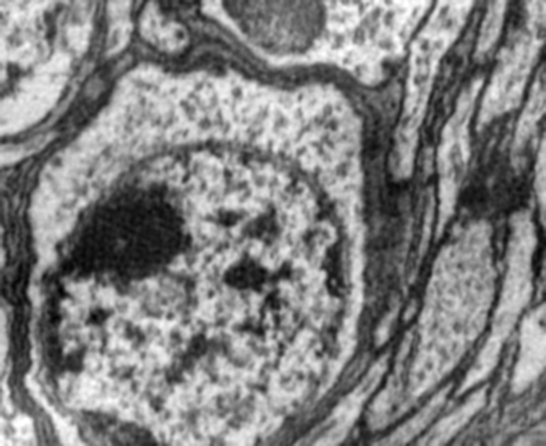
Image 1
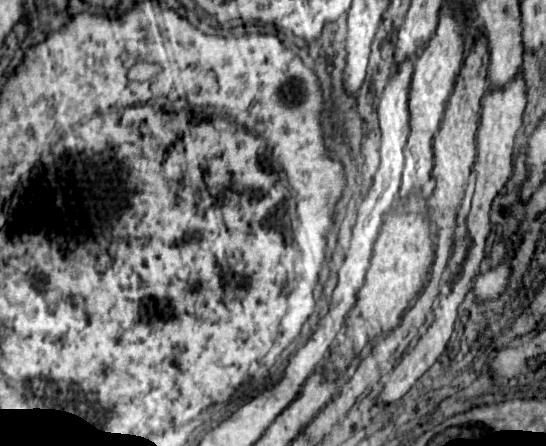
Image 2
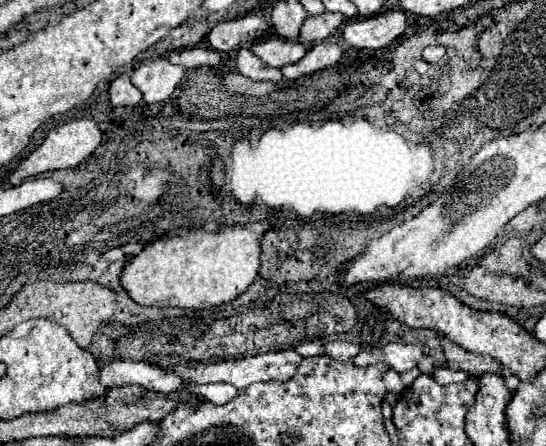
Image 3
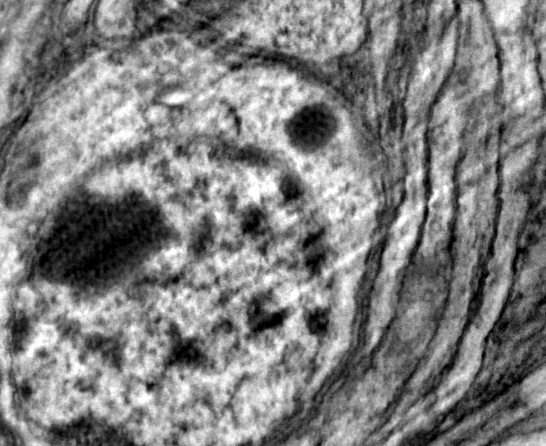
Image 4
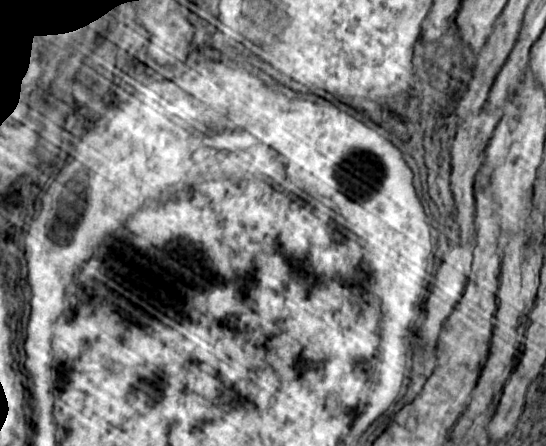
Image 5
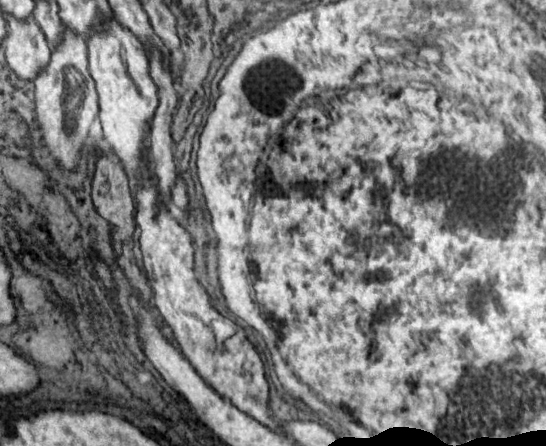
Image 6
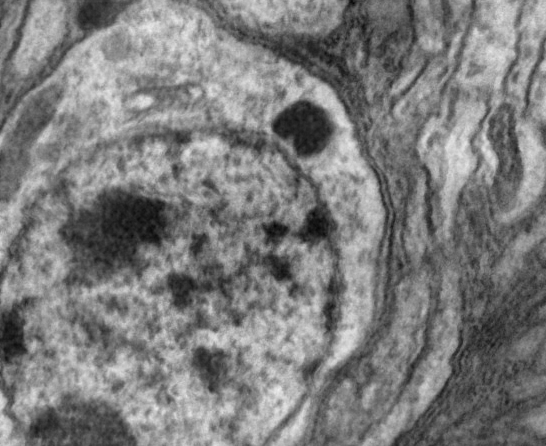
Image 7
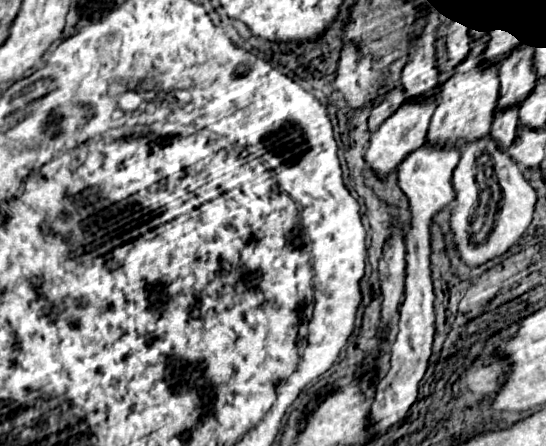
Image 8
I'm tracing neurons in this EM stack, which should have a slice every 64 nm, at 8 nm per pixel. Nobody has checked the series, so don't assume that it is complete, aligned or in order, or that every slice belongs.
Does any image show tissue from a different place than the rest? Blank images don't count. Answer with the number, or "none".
3

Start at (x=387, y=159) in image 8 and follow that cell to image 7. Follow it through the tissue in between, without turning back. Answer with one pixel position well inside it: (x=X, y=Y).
(x=421, y=100)

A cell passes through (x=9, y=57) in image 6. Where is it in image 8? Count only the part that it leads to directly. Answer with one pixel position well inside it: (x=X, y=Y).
(x=529, y=149)

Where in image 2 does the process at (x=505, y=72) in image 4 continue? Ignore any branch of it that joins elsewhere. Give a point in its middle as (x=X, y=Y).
(x=501, y=12)

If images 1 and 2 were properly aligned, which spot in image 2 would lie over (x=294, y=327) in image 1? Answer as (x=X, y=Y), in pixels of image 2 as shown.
(x=239, y=289)

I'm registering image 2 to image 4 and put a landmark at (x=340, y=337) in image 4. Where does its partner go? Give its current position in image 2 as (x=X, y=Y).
(x=310, y=302)

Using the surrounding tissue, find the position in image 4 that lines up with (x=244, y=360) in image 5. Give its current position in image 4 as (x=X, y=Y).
(x=201, y=316)

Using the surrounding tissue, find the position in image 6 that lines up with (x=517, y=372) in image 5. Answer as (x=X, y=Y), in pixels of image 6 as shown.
(x=114, y=284)

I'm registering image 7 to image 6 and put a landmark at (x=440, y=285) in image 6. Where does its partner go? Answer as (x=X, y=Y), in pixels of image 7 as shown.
(x=141, y=331)

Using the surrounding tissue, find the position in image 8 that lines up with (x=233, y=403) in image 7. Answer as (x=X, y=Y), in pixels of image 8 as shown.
(x=194, y=411)

